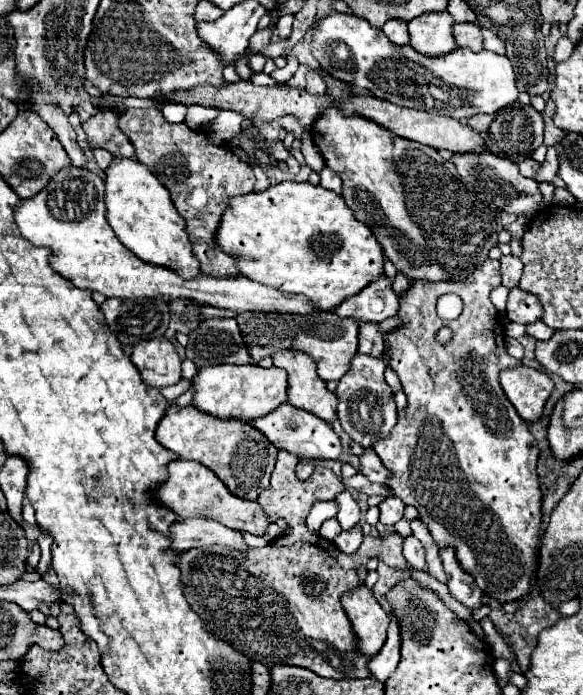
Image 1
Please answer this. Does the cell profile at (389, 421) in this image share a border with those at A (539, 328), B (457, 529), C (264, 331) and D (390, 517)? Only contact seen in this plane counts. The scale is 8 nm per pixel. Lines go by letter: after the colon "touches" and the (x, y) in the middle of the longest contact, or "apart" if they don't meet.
A: apart
B: touches (390, 430)
C: touches (349, 367)
D: apart

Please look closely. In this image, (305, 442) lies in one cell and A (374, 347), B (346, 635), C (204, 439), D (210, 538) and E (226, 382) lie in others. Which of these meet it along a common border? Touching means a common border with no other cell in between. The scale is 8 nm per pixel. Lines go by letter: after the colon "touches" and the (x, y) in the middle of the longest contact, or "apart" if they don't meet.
A: apart
B: touches (291, 452)
C: touches (264, 435)
D: apart
E: touches (268, 413)

